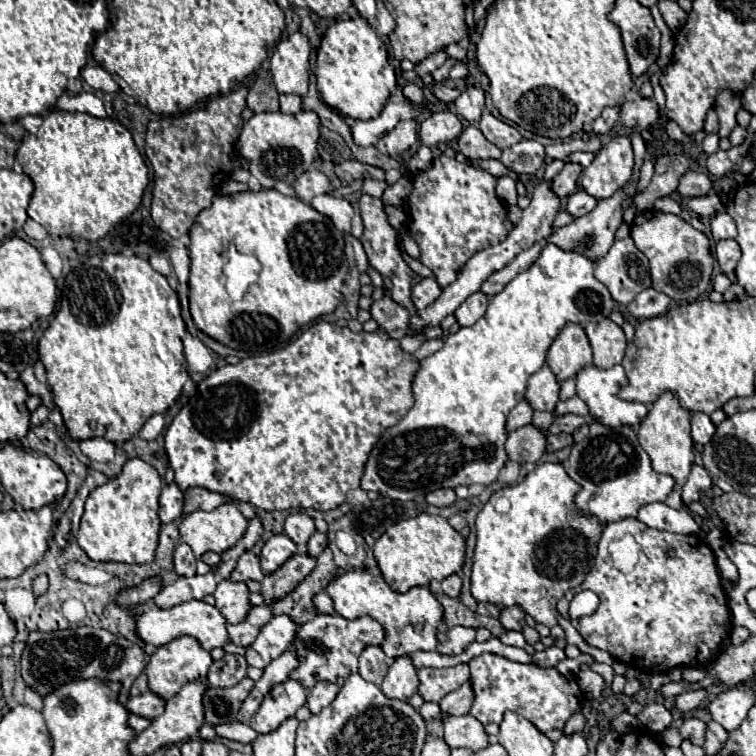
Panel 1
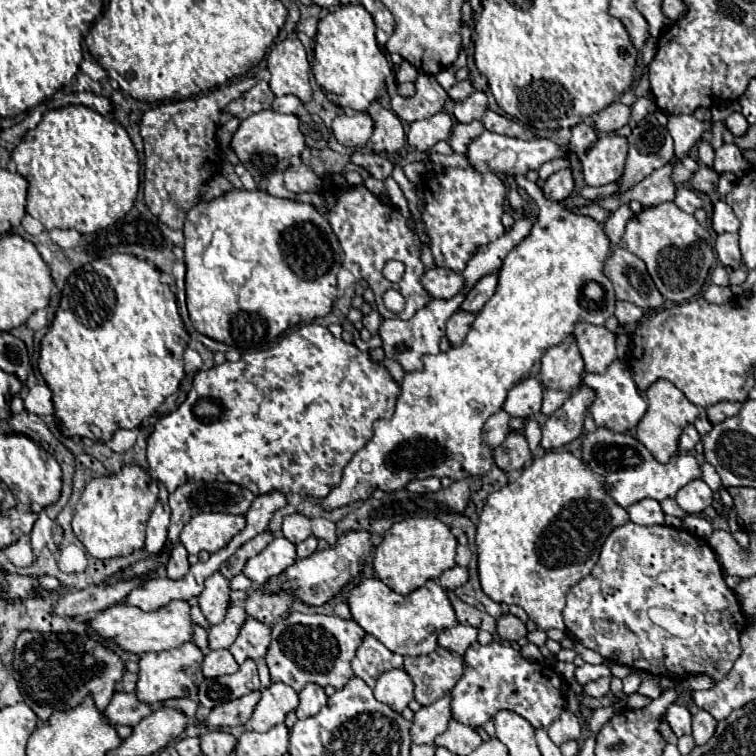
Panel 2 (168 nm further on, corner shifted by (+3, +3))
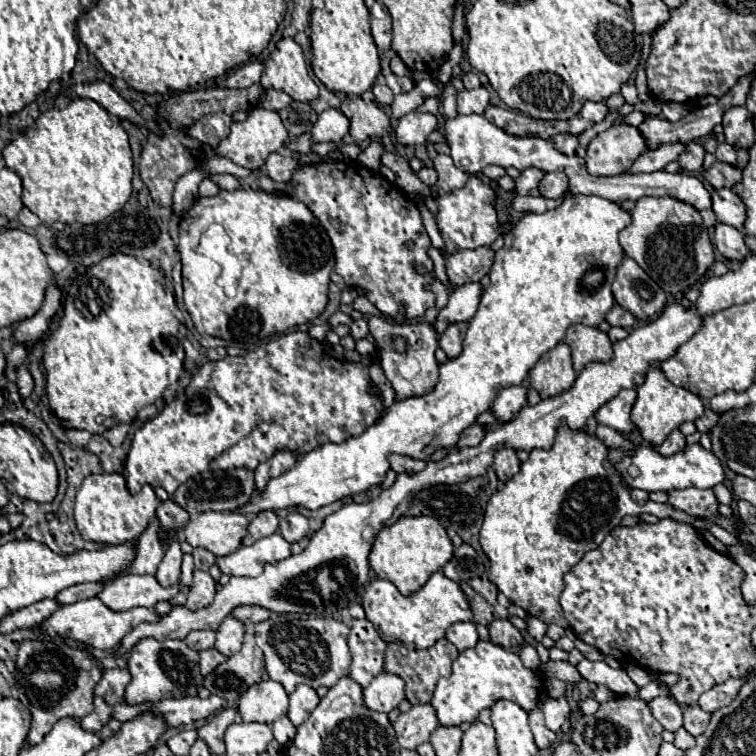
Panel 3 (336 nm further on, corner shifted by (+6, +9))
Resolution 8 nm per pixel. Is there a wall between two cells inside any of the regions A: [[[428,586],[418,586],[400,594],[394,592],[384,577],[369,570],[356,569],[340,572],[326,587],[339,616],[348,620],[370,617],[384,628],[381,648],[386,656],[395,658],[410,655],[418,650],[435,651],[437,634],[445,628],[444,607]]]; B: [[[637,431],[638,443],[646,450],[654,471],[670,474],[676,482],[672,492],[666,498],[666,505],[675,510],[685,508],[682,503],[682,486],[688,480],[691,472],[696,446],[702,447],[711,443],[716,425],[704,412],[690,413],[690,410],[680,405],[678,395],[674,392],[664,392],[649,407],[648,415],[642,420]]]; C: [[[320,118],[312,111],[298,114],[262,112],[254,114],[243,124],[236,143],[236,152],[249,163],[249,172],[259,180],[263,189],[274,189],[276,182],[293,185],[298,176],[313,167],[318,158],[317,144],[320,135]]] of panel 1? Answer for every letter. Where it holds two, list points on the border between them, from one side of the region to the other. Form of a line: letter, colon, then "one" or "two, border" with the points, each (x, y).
A: one
B: two, border (691, 413), (690, 438), (696, 445)
C: one

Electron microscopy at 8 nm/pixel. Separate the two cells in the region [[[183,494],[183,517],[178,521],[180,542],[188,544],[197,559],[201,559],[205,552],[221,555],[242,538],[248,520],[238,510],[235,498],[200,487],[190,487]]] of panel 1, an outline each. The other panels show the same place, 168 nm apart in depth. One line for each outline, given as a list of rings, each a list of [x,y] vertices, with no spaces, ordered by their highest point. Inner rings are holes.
[[[190,487],[183,491],[183,494],[183,516],[187,516],[187,514],[197,510],[212,511],[221,504],[236,502],[235,498],[227,494],[212,492],[200,487]]]
[[[226,503],[212,511],[197,510],[178,521],[180,542],[190,546],[197,559],[205,552],[221,555],[232,548],[246,530],[248,520],[238,510],[237,503]]]

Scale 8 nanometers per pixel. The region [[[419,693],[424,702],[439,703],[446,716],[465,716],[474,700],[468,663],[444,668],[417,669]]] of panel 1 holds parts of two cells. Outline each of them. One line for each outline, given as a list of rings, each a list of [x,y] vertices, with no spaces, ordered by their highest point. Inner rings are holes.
[[[468,663],[444,668],[424,667],[417,669],[419,693],[424,702],[440,703],[440,700],[470,681]]]
[[[465,682],[457,690],[446,694],[440,700],[439,708],[441,712],[444,712],[449,717],[465,716],[465,714],[469,714],[473,700],[474,692],[471,691],[471,684],[470,682]]]

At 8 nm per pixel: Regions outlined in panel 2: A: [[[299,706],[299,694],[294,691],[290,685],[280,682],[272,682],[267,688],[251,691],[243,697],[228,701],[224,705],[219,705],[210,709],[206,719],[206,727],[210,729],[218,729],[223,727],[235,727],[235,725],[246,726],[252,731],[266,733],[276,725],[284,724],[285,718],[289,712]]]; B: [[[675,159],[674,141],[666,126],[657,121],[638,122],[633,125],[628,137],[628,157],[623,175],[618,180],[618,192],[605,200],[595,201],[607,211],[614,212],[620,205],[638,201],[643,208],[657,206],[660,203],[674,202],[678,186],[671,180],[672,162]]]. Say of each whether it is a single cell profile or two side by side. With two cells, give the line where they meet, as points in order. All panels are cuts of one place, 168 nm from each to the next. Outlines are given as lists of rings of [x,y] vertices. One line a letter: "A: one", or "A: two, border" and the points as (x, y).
A: two, border (262, 688), (258, 701), (250, 714), (248, 724)
B: two, border (671, 163), (669, 162), (656, 168), (631, 188), (628, 188), (619, 195), (615, 194)

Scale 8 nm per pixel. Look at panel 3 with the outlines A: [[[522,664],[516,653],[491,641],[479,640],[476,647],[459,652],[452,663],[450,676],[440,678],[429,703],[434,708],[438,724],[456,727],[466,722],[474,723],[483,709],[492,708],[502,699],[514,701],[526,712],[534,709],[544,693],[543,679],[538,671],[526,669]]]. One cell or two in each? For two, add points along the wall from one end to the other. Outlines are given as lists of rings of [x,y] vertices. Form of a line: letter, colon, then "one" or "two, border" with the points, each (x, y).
A: one

